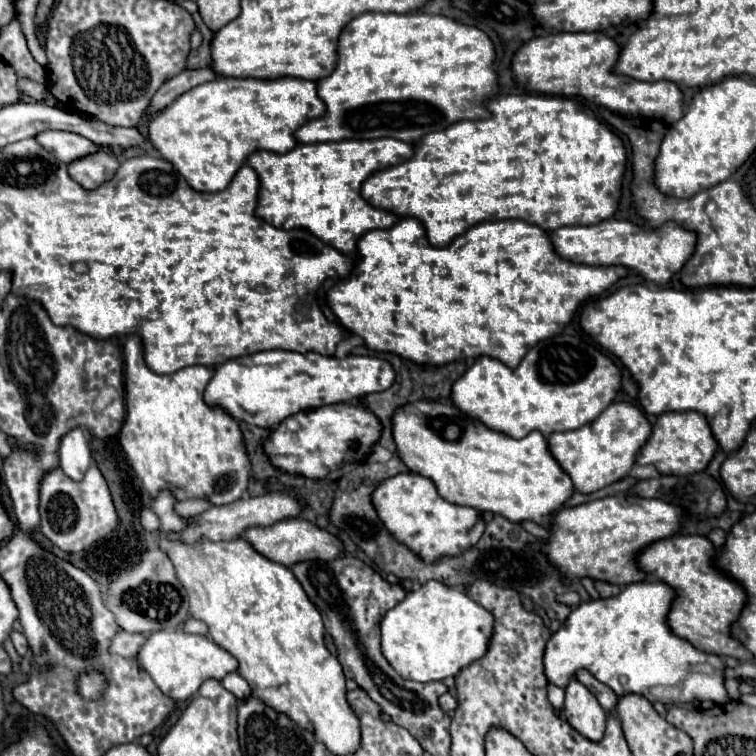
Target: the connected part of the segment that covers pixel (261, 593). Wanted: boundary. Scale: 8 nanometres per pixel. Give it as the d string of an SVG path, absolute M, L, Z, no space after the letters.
M162 489L150 501L150 509L160 519L158 547L172 561L176 577L190 597L190 615L204 621L212 641L238 661L238 673L250 683L252 695L286 713L300 727L308 727L334 755L356 751L360 723L346 703L342 667L326 649L322 617L292 571L266 559L244 539L200 539L196 543L168 539L168 533L188 527L188 521L174 511L174 503L174 493Z

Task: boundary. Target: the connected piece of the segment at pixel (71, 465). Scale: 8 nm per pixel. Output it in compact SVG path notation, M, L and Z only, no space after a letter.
M74 427L68 431L58 445L58 455L60 455L60 467L62 471L74 479L80 481L84 477L84 471L90 467L92 457L90 457L90 447L84 435L82 427Z

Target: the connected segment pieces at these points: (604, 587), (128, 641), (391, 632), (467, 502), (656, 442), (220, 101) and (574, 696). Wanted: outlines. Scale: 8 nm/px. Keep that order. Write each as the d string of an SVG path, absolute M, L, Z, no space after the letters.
M594 581L594 587L598 589L600 597L612 597L612 595L620 593L618 585L612 585L612 583L606 583L606 581Z
M120 631L110 647L112 653L118 653L118 655L124 655L124 657L134 657L140 647L144 645L146 637L144 635L134 635L134 633L126 633L126 631Z
M428 581L390 609L382 623L382 653L394 671L412 681L442 681L482 659L494 633L490 611L472 601L464 591L440 581Z
M416 401L400 407L392 417L394 441L404 465L424 477L430 477L438 493L456 505L472 507L476 511L490 511L506 517L512 523L534 521L544 527L552 527L552 515L572 497L574 483L570 475L560 467L548 449L548 439L540 431L532 431L522 439L512 439L486 427L482 421L462 413L458 407L440 401Z
M682 411L682 413L664 413L658 417L654 431L648 443L640 449L636 463L638 465L656 465L660 473L666 475L690 475L696 471L704 471L710 459L714 457L718 443L712 435L710 423L702 413Z
M220 77L180 95L148 127L148 139L196 191L222 191L246 159L260 151L286 153L296 147L296 129L326 113L316 83L298 77Z
M570 679L566 687L564 715L568 723L592 741L600 741L606 729L606 711L598 699L576 679Z

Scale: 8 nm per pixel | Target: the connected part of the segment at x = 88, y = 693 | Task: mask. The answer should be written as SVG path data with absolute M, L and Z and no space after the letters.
M100 673L80 675L78 685L80 685L80 695L82 695L84 699L98 699L98 697L102 695L102 689L104 689L104 685L106 685L106 679L104 679L104 675L100 675Z

